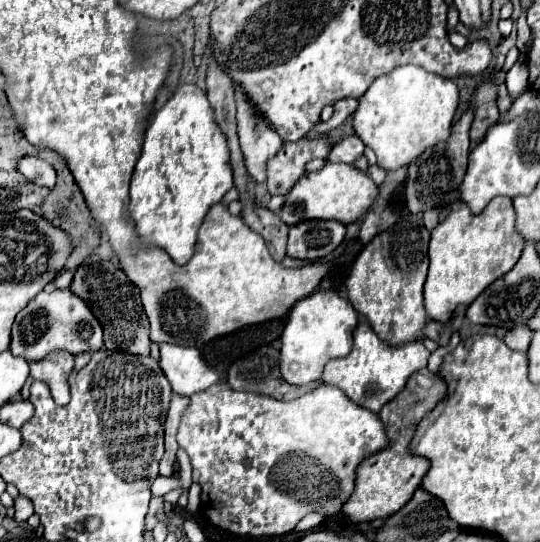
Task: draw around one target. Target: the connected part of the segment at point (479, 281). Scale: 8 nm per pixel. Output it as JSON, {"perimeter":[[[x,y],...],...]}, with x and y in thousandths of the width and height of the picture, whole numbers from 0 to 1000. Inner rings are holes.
{"perimeter":[[[919,363],[889,397],[878,397],[870,382],[856,375],[811,411],[794,445],[793,515],[785,526],[785,559],[796,589],[830,596],[848,563],[870,563],[904,526],[956,489],[970,441],[956,430],[952,404],[948,367]]]}

